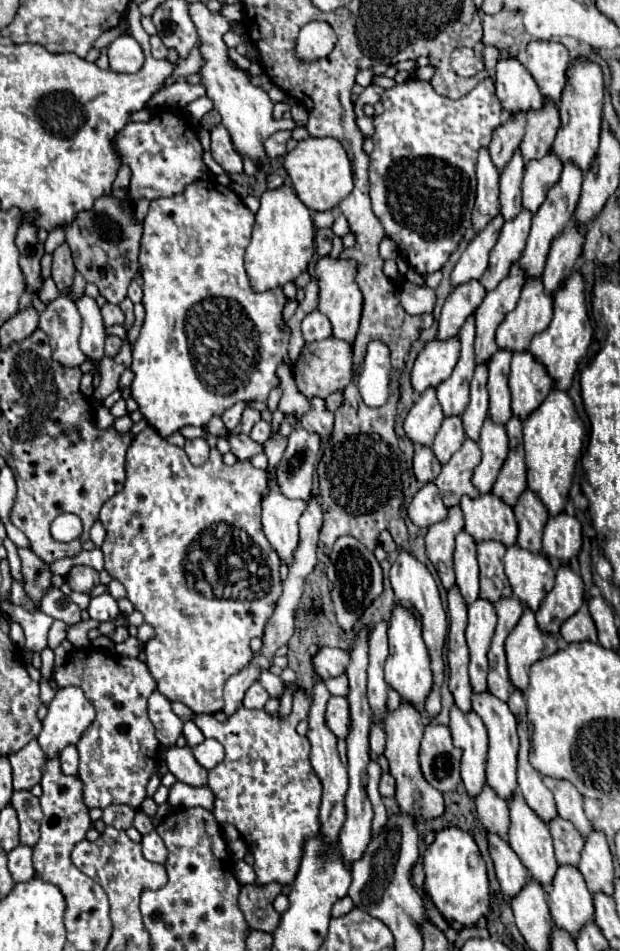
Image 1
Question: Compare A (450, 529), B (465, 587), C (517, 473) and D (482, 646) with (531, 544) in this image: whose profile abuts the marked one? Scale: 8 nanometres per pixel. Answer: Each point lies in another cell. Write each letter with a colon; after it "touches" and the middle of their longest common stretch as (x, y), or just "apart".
A: apart
B: apart
C: touches (519, 498)
D: apart

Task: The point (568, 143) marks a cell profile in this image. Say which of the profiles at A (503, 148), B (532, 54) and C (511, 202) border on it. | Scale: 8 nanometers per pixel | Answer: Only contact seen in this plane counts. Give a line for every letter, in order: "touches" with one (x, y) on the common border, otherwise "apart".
A: apart
B: touches (565, 84)
C: apart

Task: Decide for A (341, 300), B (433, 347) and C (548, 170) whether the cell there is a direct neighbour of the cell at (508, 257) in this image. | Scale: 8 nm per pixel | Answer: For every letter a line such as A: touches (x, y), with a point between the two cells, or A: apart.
A: apart
B: apart
C: touches (528, 211)

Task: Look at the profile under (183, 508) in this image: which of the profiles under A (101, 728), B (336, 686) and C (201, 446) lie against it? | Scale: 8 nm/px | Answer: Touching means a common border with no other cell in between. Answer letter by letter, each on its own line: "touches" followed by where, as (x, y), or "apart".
A: touches (151, 674)
B: apart
C: touches (191, 462)

